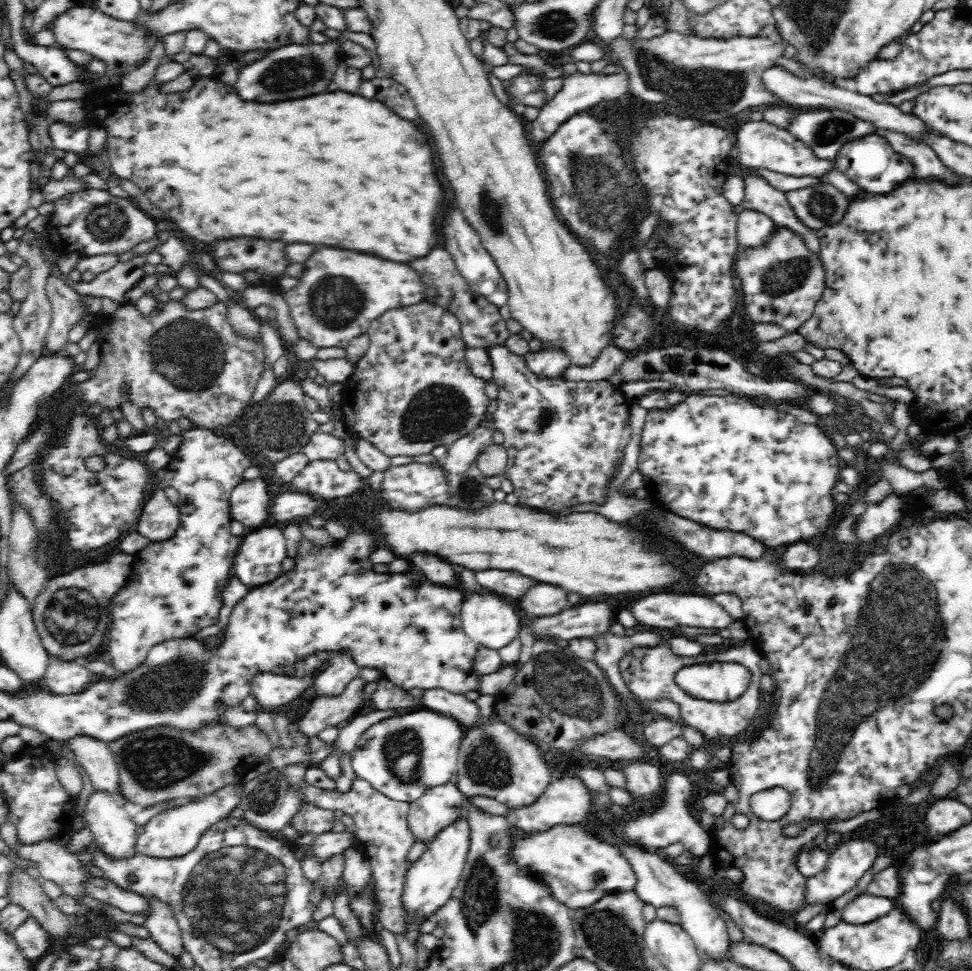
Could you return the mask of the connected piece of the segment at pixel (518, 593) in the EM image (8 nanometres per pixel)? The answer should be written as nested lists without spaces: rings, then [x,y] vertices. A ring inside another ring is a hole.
[[[496,569],[476,571],[475,579],[481,587],[501,597],[502,594],[506,594],[506,596],[522,598],[524,592],[527,592],[530,586],[536,584],[534,580],[522,576],[520,572]]]

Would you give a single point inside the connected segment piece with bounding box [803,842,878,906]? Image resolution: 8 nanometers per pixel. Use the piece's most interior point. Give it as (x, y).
(844, 868)

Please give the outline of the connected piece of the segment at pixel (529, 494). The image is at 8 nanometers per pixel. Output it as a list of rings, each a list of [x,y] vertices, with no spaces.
[[[489,345],[486,352],[492,363],[491,380],[498,386],[498,407],[492,421],[504,436],[502,446],[507,454],[501,475],[512,482],[519,504],[555,514],[562,508],[584,502],[604,503],[608,485],[618,473],[615,463],[622,458],[631,440],[630,401],[620,387],[610,385],[606,379],[570,382],[560,377],[536,376],[526,367],[524,355],[509,352],[504,345]]]

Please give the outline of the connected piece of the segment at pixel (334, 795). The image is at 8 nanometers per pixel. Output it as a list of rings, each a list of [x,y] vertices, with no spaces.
[[[290,764],[284,768],[271,769],[280,777],[288,781],[288,785],[304,795],[310,804],[323,809],[342,810],[352,817],[355,824],[356,842],[359,848],[368,855],[372,878],[370,882],[373,900],[373,918],[380,929],[386,929],[394,934],[407,934],[411,928],[422,924],[422,916],[411,912],[403,904],[404,887],[407,882],[407,872],[411,868],[408,862],[408,852],[417,842],[416,834],[412,833],[411,823],[408,820],[409,803],[392,800],[383,792],[376,790],[367,780],[356,777],[349,791],[339,793],[337,790],[323,791],[308,784],[305,779],[307,767],[302,764]]]

